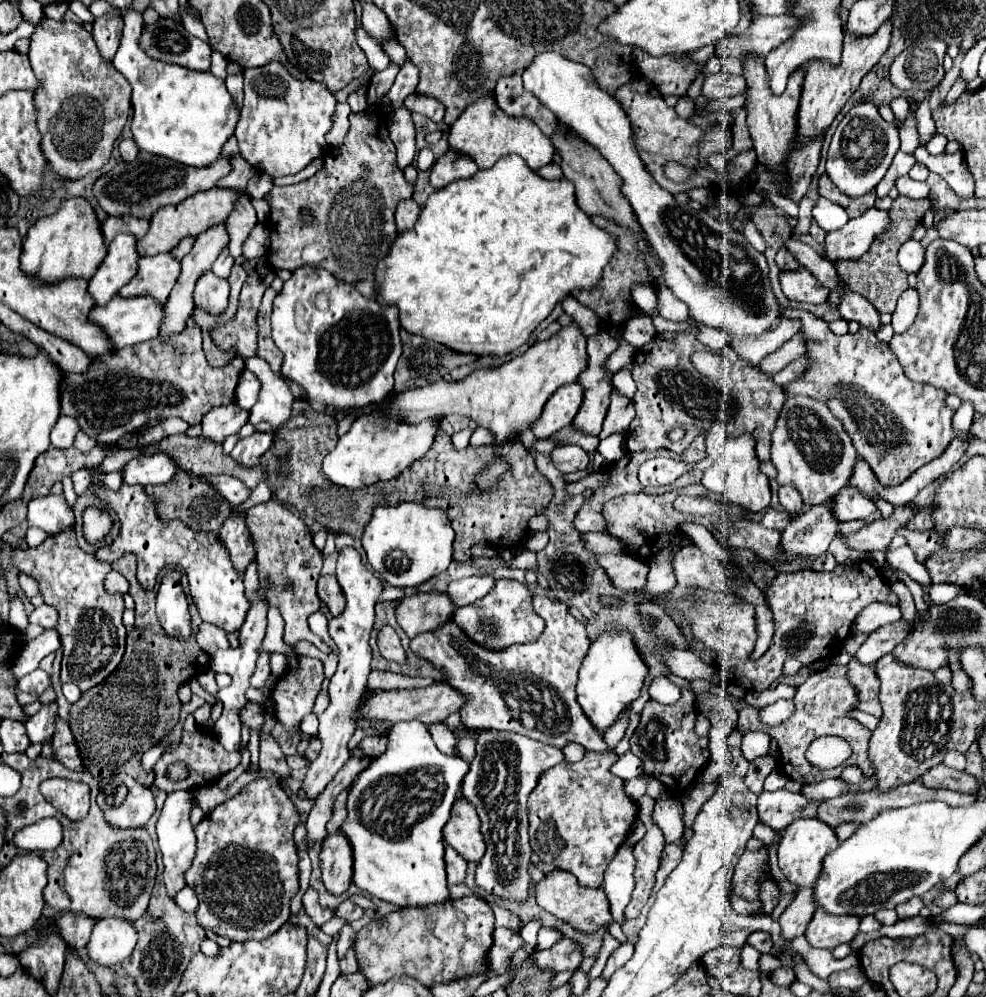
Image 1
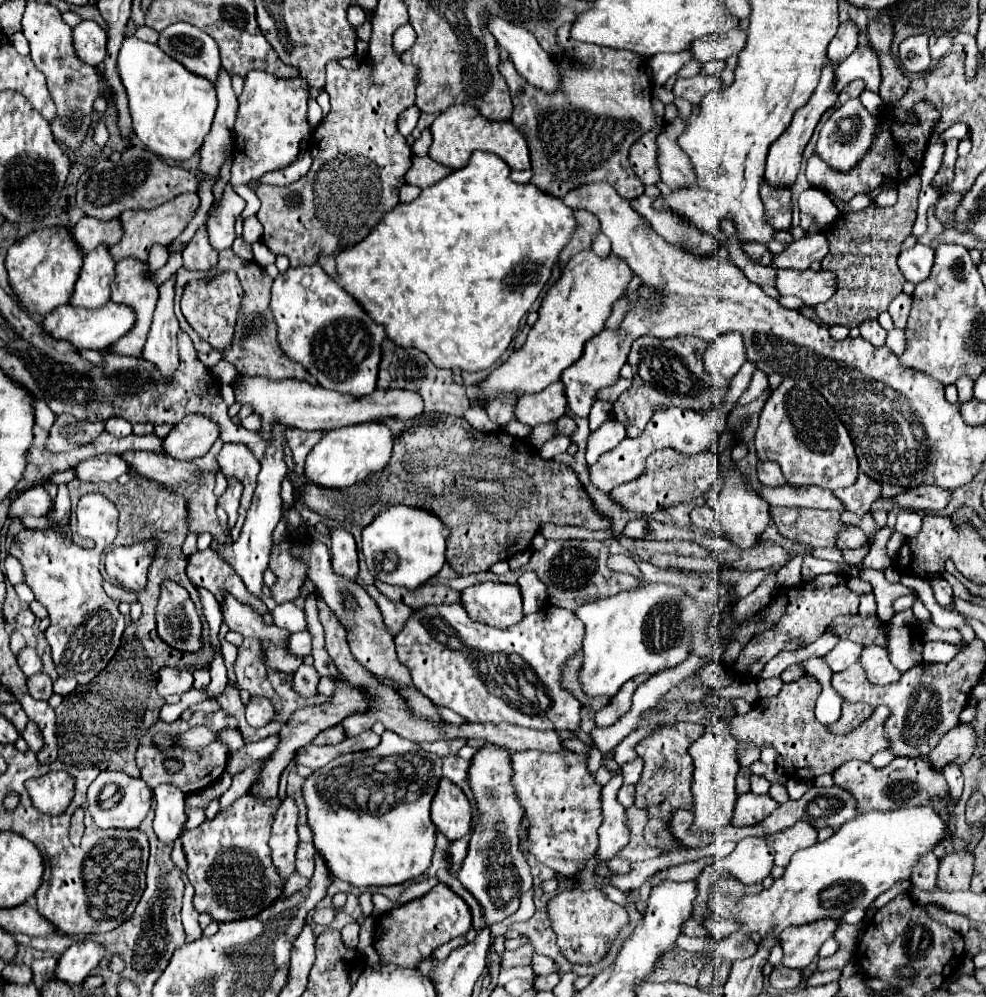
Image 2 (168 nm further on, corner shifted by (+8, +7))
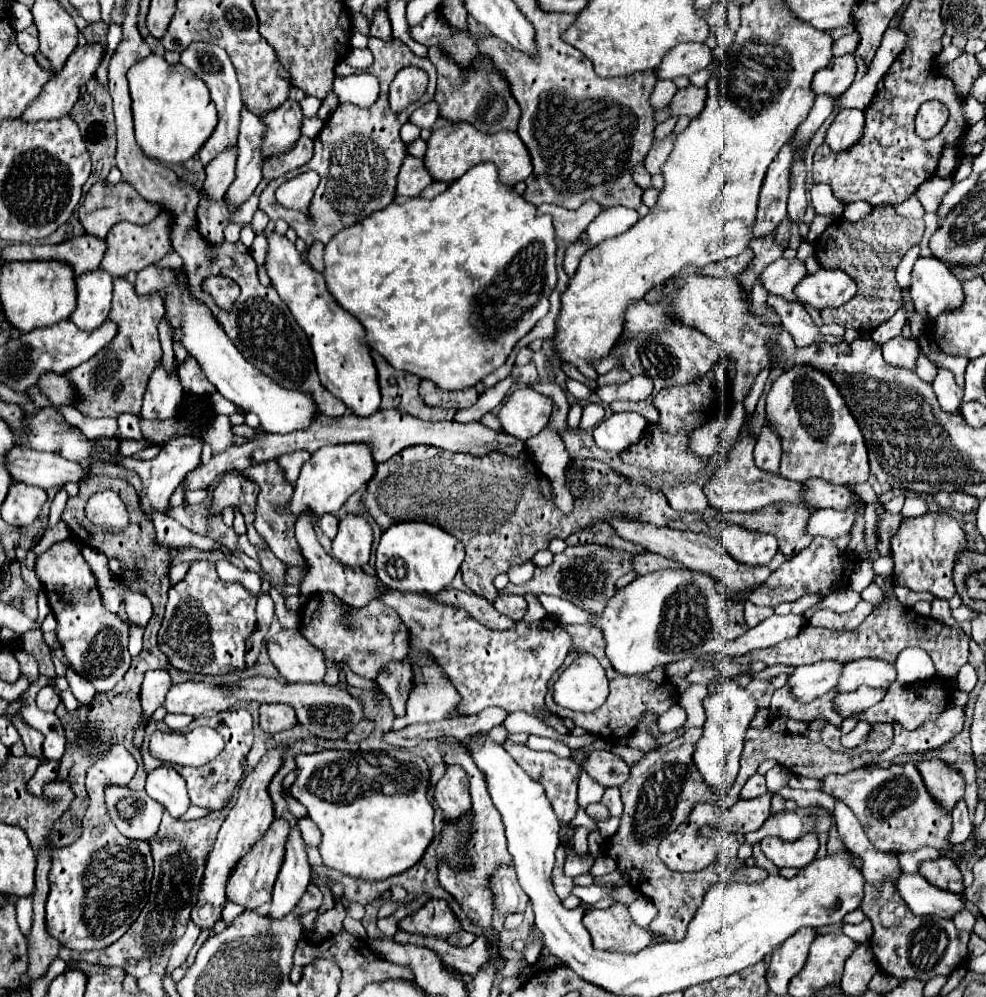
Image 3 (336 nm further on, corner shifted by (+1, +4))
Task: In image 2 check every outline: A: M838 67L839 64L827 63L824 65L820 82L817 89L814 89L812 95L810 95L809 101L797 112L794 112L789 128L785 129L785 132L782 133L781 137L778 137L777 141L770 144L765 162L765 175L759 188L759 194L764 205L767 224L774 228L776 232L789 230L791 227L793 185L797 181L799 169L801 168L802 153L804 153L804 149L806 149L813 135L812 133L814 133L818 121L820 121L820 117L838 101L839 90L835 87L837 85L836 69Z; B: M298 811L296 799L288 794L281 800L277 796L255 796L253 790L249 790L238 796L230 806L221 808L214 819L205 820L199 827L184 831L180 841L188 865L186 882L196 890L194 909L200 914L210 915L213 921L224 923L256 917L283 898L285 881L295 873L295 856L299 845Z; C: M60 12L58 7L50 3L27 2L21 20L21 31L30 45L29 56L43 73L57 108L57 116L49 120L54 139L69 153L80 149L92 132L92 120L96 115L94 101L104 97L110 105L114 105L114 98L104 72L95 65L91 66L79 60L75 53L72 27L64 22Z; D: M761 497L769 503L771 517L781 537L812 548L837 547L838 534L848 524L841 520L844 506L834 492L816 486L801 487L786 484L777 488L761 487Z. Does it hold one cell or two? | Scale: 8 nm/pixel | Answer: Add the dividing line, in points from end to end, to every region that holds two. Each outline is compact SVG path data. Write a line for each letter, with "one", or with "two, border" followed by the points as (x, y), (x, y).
A: two, border (763, 180), (772, 186), (792, 186)
B: two, border (281, 800), (273, 816), (268, 846), (270, 860), (274, 865), (274, 869), (285, 880)
C: one
D: two, border (770, 506), (802, 506), (833, 510), (840, 513)

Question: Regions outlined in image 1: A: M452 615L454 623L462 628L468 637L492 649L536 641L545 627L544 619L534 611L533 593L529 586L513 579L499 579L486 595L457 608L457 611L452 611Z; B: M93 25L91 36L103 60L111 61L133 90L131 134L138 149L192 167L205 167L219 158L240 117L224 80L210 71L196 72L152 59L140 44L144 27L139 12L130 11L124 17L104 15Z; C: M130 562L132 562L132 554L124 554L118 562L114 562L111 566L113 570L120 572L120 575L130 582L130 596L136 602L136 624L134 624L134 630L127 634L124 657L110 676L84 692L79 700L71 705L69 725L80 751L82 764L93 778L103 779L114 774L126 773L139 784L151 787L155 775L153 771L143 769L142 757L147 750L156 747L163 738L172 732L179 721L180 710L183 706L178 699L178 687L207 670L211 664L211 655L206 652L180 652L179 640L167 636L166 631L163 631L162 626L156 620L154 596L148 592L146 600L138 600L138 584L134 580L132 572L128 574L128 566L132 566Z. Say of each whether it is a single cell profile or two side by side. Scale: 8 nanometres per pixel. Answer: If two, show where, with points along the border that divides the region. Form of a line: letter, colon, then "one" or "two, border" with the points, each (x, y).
A: one
B: two, border (123, 17), (119, 46), (111, 60)
C: one

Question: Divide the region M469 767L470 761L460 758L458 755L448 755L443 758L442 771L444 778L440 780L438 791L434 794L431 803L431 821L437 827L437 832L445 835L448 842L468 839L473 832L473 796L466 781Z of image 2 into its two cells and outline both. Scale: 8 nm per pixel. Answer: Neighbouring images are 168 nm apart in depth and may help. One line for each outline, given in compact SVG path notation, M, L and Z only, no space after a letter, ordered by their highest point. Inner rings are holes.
M448 755L443 758L442 771L443 776L450 779L458 788L462 788L463 793L469 800L473 800L469 784L466 781L470 767L470 761L460 758L458 755Z
M444 777L431 803L431 821L448 842L468 839L474 826L473 808L462 788Z

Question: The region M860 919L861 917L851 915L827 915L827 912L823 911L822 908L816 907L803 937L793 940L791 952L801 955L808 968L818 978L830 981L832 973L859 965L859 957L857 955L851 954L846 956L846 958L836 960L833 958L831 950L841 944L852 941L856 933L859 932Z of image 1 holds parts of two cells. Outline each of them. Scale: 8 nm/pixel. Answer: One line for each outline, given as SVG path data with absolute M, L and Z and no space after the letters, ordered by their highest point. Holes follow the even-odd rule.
M816 907L803 937L810 947L831 951L852 941L859 932L860 919L851 915L827 915L822 908Z
M798 937L798 939L793 940L791 952L801 955L813 974L822 980L830 981L832 973L859 965L857 955L851 954L846 958L836 960L833 958L831 951L810 947L804 937Z

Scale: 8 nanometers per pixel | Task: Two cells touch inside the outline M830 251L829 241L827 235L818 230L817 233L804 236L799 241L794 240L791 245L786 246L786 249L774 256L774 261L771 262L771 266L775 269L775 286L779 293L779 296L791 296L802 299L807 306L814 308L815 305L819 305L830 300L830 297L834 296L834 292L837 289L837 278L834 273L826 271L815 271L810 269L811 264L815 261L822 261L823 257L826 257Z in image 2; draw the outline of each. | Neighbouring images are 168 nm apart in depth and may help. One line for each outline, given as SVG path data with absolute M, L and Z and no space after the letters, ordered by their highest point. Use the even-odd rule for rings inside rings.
M818 230L817 233L804 236L799 241L794 240L786 249L774 256L771 262L773 269L797 269L802 271L809 269L815 261L822 261L830 251L827 235Z
M810 268L802 271L778 269L775 272L775 286L779 296L793 295L812 308L830 300L837 289L837 278L831 272Z

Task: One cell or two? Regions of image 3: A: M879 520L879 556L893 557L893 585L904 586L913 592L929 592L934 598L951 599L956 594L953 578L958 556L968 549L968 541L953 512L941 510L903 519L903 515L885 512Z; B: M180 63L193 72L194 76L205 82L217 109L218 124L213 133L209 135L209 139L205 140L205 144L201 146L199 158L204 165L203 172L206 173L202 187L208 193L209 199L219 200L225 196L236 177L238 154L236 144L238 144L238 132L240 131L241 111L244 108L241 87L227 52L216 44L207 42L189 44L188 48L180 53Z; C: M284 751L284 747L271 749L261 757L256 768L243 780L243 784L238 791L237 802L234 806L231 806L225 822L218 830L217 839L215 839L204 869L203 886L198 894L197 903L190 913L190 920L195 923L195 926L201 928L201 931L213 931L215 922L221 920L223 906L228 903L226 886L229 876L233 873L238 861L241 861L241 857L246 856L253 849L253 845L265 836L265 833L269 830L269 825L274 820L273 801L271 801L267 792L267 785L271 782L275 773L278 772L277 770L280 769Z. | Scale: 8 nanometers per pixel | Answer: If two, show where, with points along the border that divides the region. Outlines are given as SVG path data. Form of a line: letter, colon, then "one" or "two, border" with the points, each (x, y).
A: two, border (903, 519), (890, 537), (890, 554)
B: two, border (235, 147), (221, 150), (204, 165)
C: one

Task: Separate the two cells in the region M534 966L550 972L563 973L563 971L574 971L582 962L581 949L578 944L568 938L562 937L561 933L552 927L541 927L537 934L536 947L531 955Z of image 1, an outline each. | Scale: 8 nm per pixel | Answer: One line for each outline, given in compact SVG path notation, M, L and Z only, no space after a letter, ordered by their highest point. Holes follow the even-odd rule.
M541 927L538 934L537 934L537 942L535 951L547 950L548 948L552 947L552 945L557 941L563 938L561 933L555 928L552 927Z
M564 937L557 940L547 950L534 950L531 957L534 966L556 973L574 971L578 969L582 962L580 946Z

